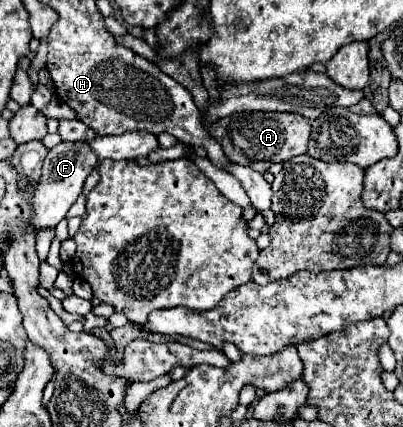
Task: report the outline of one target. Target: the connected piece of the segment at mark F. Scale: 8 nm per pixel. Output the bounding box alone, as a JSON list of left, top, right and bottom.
[31,143,97,231]

